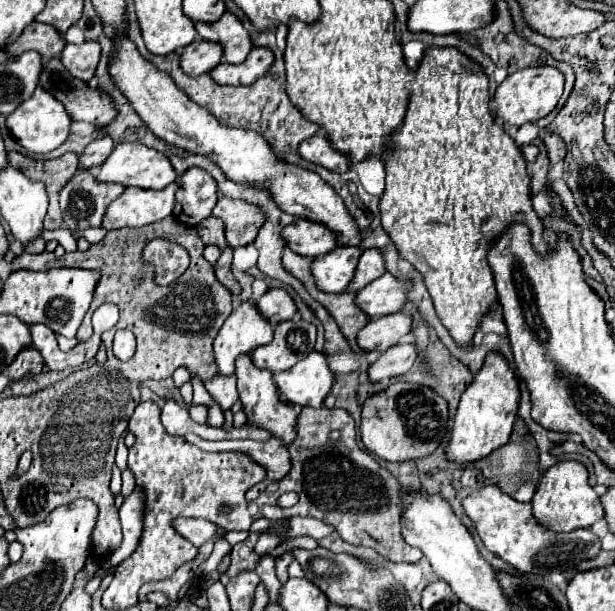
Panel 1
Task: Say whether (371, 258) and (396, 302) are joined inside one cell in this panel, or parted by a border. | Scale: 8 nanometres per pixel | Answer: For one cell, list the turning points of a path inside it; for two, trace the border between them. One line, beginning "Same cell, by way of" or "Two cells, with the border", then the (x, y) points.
Two cells, with the border (356, 294), (360, 289), (363, 289), (374, 279), (378, 279), (378, 277), (381, 277), (386, 272)

